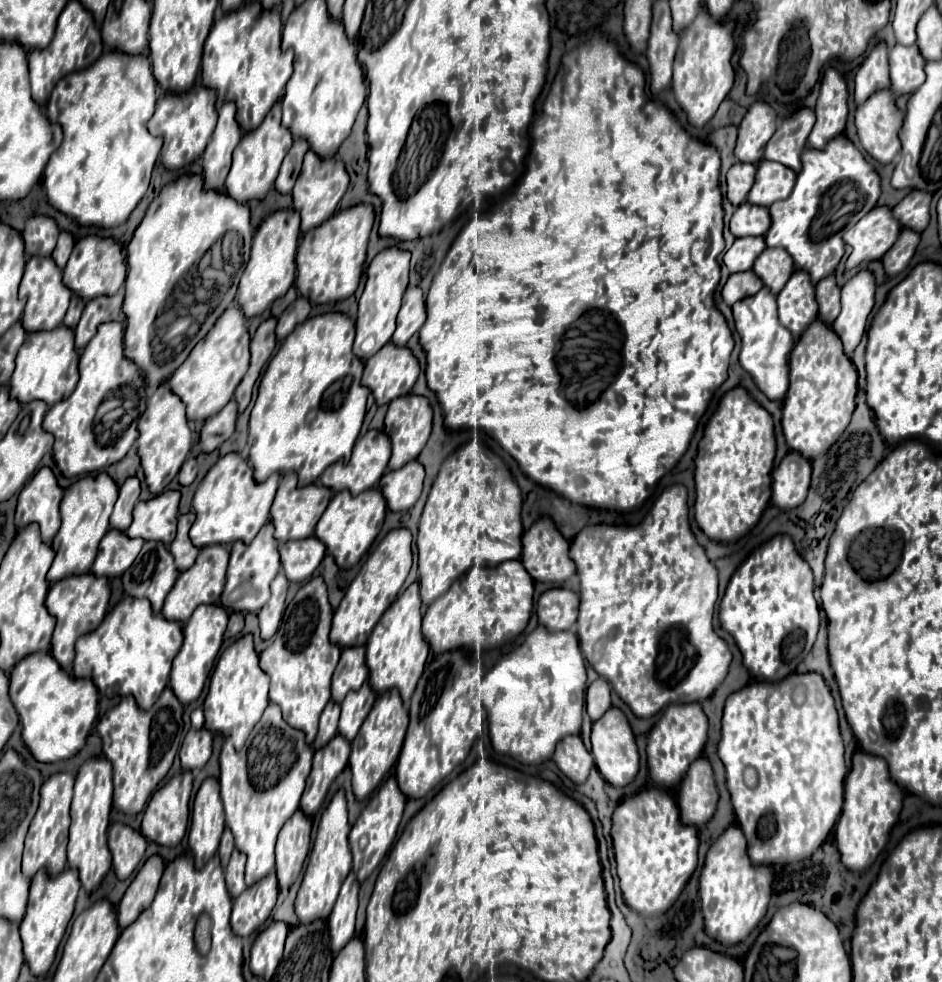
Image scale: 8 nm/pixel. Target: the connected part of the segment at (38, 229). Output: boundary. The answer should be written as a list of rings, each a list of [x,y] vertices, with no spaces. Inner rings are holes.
[[[35,215],[33,219],[27,221],[25,231],[21,233],[25,241],[25,255],[27,257],[51,257],[57,237],[59,237],[59,227],[53,219],[45,215]]]

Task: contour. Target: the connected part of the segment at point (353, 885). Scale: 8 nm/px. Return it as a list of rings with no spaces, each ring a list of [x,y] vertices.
[[[353,873],[345,879],[339,899],[329,917],[329,933],[331,933],[331,949],[339,953],[353,937],[355,937],[355,913],[357,913],[357,891],[359,883]]]

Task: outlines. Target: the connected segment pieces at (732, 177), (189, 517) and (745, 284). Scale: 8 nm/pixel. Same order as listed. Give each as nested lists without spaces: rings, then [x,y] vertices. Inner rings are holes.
[[[735,163],[727,173],[727,199],[733,207],[739,207],[747,201],[747,195],[751,191],[753,179],[755,179],[755,165],[749,163]]]
[[[195,513],[181,515],[177,537],[169,545],[169,551],[175,557],[175,565],[179,571],[187,571],[195,563],[195,557],[199,553],[199,549],[195,549],[195,545],[191,545],[191,539],[189,539],[189,529],[191,529],[193,521],[195,521]]]
[[[753,271],[735,273],[727,279],[727,283],[721,291],[721,299],[731,307],[735,301],[741,301],[743,297],[753,297],[761,287],[763,287],[763,283]]]

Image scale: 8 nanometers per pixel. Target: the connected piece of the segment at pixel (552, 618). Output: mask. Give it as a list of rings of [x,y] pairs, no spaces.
[[[549,589],[539,597],[537,619],[547,631],[573,629],[579,615],[579,597],[569,589]]]

